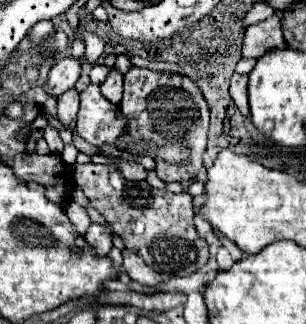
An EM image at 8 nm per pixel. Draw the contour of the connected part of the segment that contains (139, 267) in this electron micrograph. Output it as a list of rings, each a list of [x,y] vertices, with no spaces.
[[[124,250],[122,256],[124,256],[122,266],[124,266],[126,274],[128,274],[132,280],[136,280],[136,282],[140,282],[140,284],[148,284],[148,286],[156,286],[156,284],[162,282],[160,274],[156,274],[138,254],[132,254],[130,250]]]

